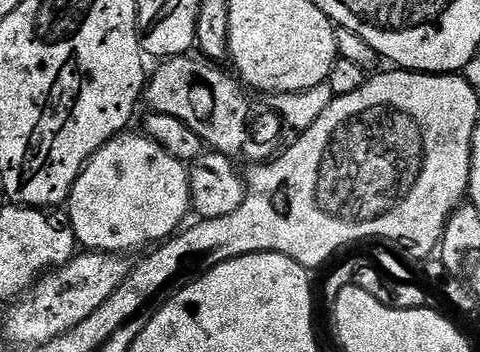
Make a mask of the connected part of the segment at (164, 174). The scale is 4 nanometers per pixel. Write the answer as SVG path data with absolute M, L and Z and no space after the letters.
M124 130L119 133L118 136L112 138L105 146L98 148L88 160L87 165L83 167L78 178L75 180L75 185L71 187L70 197L65 205L65 211L68 212L69 223L71 229L75 232L75 239L84 249L93 252L117 252L120 254L131 254L134 248L146 249L148 246L158 245L160 242L176 235L184 227L187 212L192 211L191 207L191 173L188 165L182 160L178 160L173 154L169 154L166 148L162 148L156 140L152 140L150 136L146 134L140 134L131 132L132 130Z

